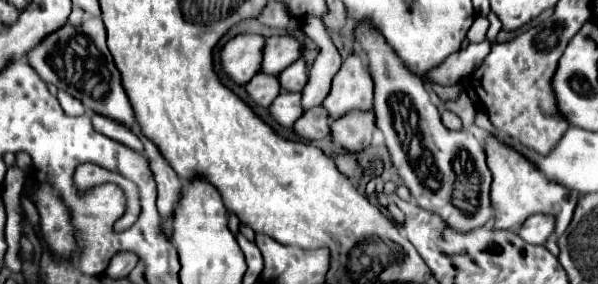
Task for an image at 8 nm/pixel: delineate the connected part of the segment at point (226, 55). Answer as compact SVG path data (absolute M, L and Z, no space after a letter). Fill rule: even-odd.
M237 35L219 49L219 63L223 73L237 85L245 85L261 65L263 37Z

